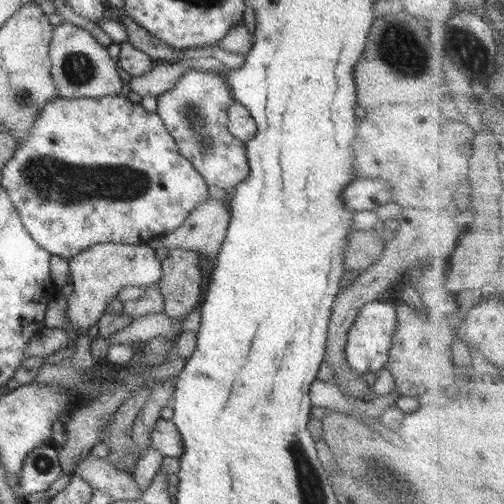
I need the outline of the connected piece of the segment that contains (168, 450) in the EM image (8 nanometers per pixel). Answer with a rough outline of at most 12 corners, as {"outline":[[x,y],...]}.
{"outline":[[158,419],[151,446],[180,459],[185,442],[172,420]]}

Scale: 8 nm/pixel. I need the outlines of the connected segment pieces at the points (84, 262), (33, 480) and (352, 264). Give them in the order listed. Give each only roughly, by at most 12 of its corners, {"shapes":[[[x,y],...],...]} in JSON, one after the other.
{"shapes":[[[100,243],[69,259],[69,345],[126,286],[161,279],[147,244]],[[40,445],[23,461],[19,484],[48,490],[62,473],[58,449]],[[352,230],[345,270],[362,272],[383,259],[386,241],[374,230]]]}

